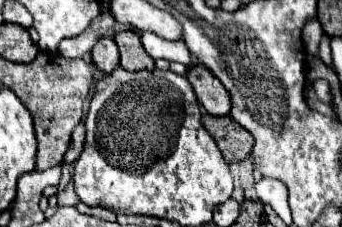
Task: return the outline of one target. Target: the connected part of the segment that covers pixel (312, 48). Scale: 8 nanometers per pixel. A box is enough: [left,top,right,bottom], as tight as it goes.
[302,19,322,55]

